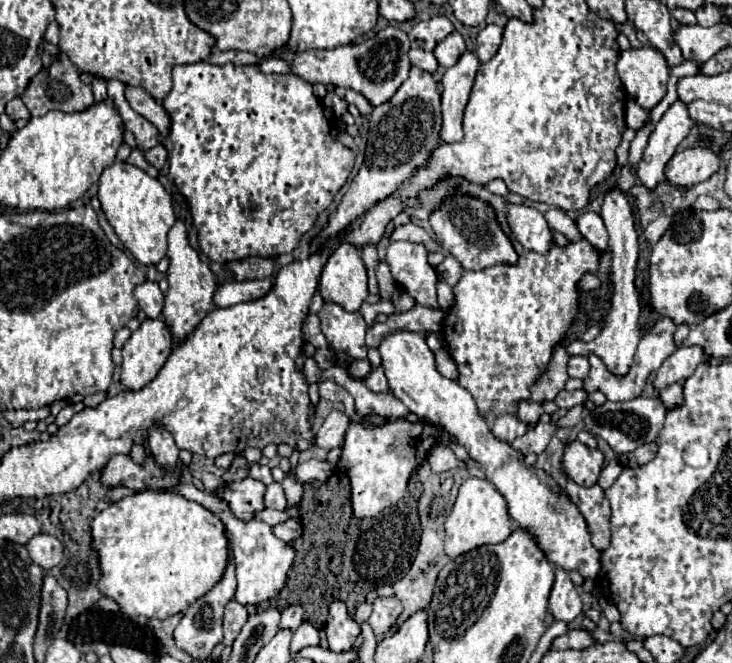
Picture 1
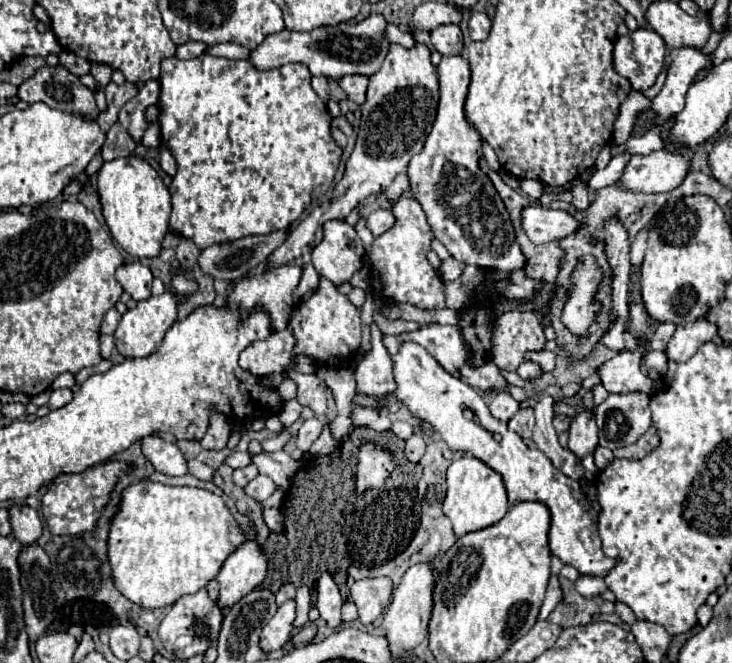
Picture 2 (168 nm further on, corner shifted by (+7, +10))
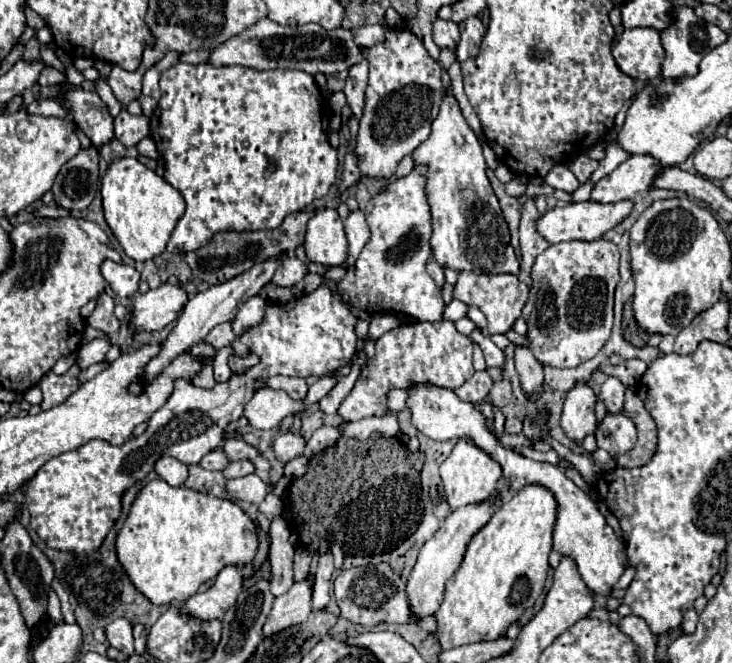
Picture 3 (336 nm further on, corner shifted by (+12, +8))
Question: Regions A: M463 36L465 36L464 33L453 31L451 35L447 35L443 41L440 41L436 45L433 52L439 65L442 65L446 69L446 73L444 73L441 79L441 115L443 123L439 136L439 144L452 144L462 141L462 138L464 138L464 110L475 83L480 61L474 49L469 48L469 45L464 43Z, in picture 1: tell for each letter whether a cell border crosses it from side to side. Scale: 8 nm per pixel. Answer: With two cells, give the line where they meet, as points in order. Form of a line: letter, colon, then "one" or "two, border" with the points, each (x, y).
A: two, border (469, 48), (456, 62), (446, 69)

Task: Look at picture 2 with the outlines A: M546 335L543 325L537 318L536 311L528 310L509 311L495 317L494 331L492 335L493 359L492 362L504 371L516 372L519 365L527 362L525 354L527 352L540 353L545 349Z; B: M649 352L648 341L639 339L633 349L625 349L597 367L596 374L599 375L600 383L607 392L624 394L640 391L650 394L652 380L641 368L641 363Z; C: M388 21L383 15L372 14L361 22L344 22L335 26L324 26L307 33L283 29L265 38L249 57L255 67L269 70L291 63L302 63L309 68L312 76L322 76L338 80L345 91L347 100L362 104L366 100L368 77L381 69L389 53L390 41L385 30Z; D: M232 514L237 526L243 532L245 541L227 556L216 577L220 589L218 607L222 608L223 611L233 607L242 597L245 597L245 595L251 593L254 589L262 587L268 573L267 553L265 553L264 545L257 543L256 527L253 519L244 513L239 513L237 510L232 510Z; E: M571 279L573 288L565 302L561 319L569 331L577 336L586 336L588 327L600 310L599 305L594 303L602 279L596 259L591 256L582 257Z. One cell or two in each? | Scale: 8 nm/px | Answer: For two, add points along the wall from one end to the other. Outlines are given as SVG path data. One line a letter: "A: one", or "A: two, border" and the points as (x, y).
A: one
B: one
C: two, border (367, 78), (362, 74), (346, 74), (337, 79)
D: one
E: one

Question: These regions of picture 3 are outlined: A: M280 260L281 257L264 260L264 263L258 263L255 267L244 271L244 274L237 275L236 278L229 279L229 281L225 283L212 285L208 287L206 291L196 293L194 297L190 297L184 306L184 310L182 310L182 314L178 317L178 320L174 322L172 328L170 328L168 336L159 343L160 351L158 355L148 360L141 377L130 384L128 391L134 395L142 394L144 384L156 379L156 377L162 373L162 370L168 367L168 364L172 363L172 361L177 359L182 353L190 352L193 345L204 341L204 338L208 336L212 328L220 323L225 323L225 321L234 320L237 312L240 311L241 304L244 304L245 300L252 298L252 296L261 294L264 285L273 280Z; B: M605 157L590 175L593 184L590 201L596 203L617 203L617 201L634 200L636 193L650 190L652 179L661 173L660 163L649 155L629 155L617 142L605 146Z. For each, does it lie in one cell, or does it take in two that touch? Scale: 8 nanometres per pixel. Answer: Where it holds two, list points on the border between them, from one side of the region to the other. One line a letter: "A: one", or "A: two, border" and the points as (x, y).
A: one
B: two, border (629, 155), (610, 173), (604, 175), (593, 184)

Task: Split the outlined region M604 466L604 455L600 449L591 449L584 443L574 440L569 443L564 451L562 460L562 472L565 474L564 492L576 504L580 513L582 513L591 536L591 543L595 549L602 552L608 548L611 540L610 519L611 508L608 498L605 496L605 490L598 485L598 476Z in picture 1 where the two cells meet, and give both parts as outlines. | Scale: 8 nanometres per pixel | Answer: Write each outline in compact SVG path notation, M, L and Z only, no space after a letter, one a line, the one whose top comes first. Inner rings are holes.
M572 441L564 451L562 472L579 485L590 487L596 484L603 466L603 452L598 448L591 449L580 441Z
M566 477L564 492L586 519L591 543L594 544L595 549L600 552L604 551L611 540L611 508L608 498L605 496L605 490L598 485L598 482L590 487L585 487Z

